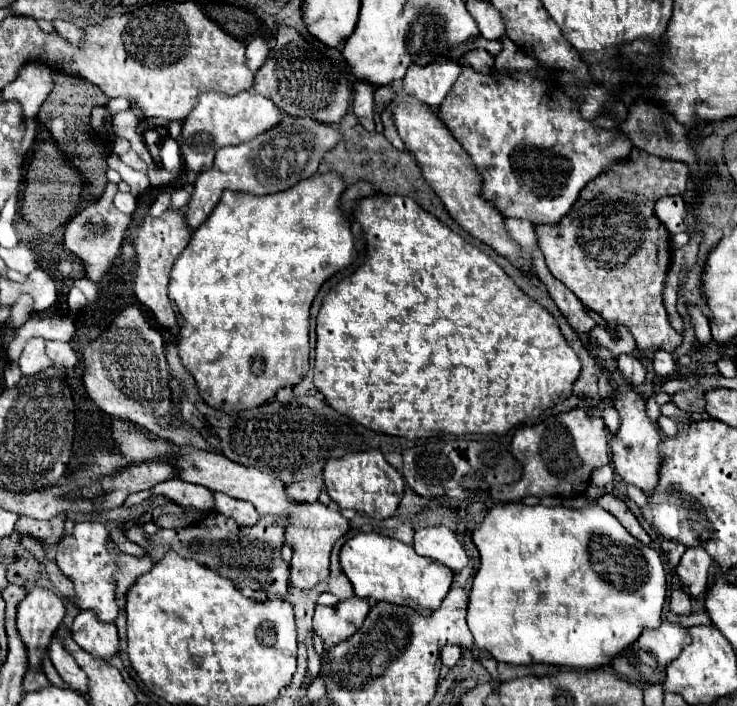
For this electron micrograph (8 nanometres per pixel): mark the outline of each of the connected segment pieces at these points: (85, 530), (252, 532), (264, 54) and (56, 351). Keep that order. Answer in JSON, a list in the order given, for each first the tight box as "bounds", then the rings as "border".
[{"bounds":[56,522,118,622],"border":[[[78,522],[70,536],[64,536],[56,548],[58,568],[74,582],[76,588],[76,606],[80,610],[94,610],[104,622],[114,622],[118,616],[118,604],[114,598],[116,580],[114,572],[118,570],[118,546],[110,546],[108,528],[102,522]]]},{"bounds":[126,512,290,596],"border":[[[210,512],[202,524],[178,528],[178,530],[158,530],[154,536],[144,534],[142,528],[134,526],[126,532],[128,540],[146,548],[148,556],[160,560],[168,550],[176,550],[184,558],[192,558],[212,570],[218,570],[220,576],[230,578],[238,588],[248,586],[252,590],[266,590],[276,596],[284,596],[288,592],[290,568],[280,558],[284,526],[282,518],[264,516],[256,522],[256,526],[238,528],[232,518],[226,518],[218,512]]]},{"bounds":[246,38,270,72],"border":[[[254,38],[248,46],[246,46],[246,64],[252,72],[260,69],[260,66],[266,62],[270,54],[270,44],[264,38]]]},{"bounds":[46,342,78,368],"border":[[[48,342],[46,352],[48,352],[48,356],[52,358],[52,362],[56,366],[72,368],[78,362],[78,356],[76,356],[76,352],[72,350],[72,346],[68,342]]]}]

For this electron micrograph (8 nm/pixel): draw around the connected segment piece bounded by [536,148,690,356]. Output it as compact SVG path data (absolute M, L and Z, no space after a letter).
M634 148L628 162L610 166L606 172L602 172L584 186L580 198L572 206L570 214L562 218L562 222L536 228L540 250L552 276L564 286L568 286L586 308L598 312L606 322L628 328L634 336L638 352L644 356L652 356L656 350L674 352L682 344L682 336L670 326L662 298L672 260L670 232L658 220L654 206L664 196L682 196L686 192L688 178L690 168L686 162L660 158L648 154L642 148Z

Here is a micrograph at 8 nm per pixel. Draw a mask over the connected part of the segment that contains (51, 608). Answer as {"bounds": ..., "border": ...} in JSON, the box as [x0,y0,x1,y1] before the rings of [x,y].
{"bounds":[18,586,64,668],"border":[[[34,586],[18,604],[18,632],[28,648],[30,668],[40,668],[44,650],[48,648],[54,630],[62,624],[64,602],[52,590]]]}

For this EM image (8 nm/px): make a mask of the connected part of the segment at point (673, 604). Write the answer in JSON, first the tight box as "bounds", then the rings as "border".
{"bounds":[669,589,692,615],"border":[[[673,589],[669,597],[669,608],[677,615],[689,615],[692,611],[691,599],[682,589]]]}

